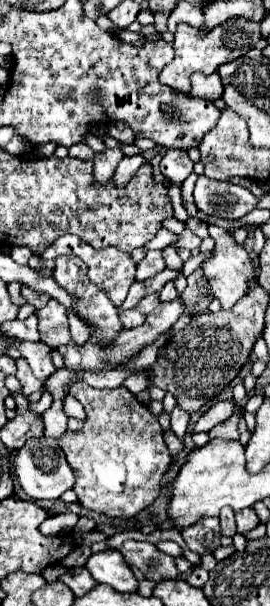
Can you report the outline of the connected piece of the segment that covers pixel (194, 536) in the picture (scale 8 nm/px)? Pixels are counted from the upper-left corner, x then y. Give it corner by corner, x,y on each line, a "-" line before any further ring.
201,518
201,522
195,522
193,526
185,528
185,532
181,532
181,536
183,536
187,548
201,556
207,552
215,552
221,546
219,518

